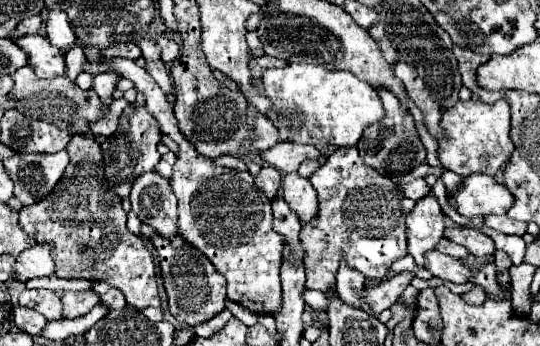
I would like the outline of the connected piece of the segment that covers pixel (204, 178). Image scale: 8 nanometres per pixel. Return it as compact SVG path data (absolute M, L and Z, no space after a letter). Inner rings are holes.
M82 45L88 61L102 61L112 67L118 75L130 79L138 93L146 99L148 113L158 121L164 135L170 135L178 145L178 161L174 165L172 189L178 197L178 231L184 241L196 247L202 255L210 259L216 271L228 281L228 299L246 307L258 315L276 317L282 307L282 285L280 285L280 263L284 241L272 229L272 207L270 199L254 185L254 179L248 171L234 171L214 165L210 159L198 155L178 131L170 103L158 85L146 75L146 69L138 67L132 59L106 57L100 49Z

